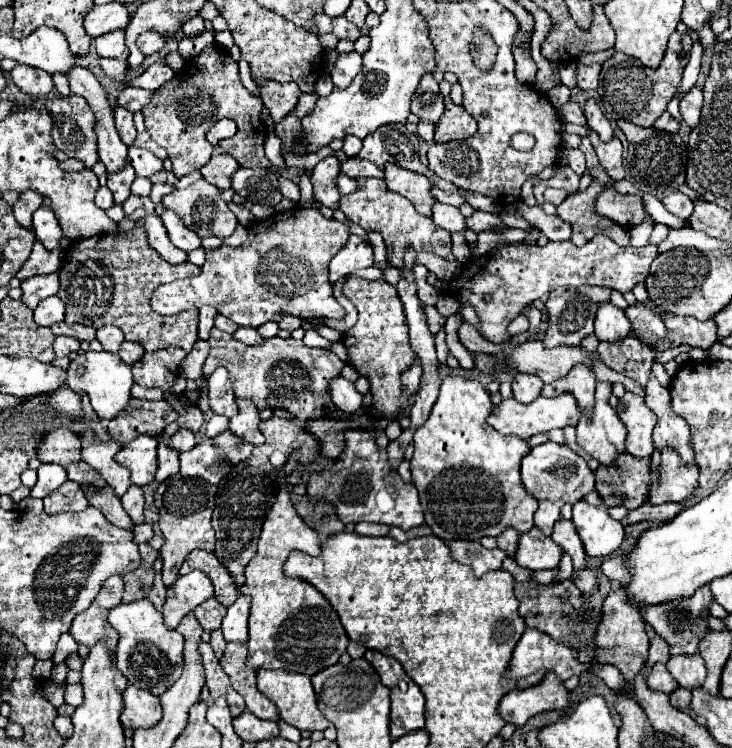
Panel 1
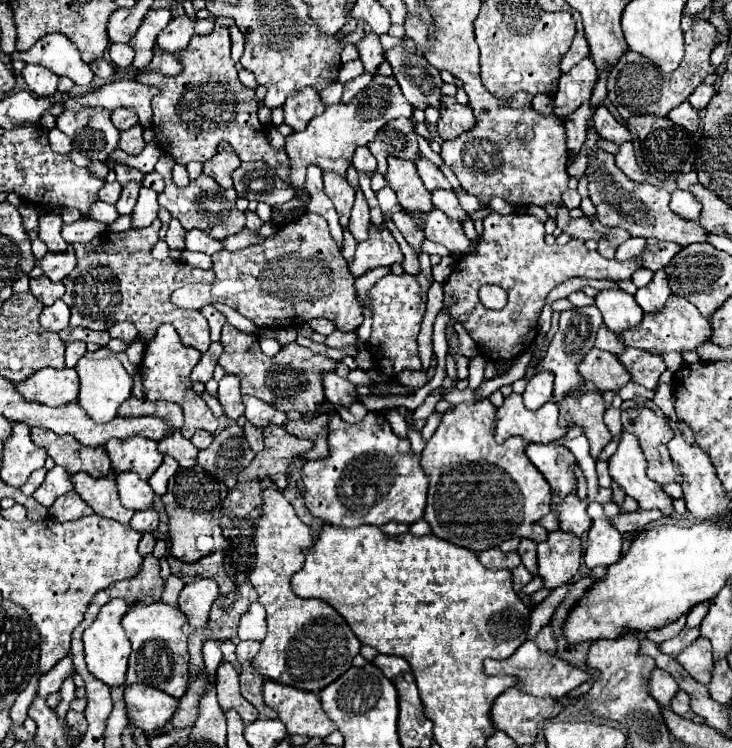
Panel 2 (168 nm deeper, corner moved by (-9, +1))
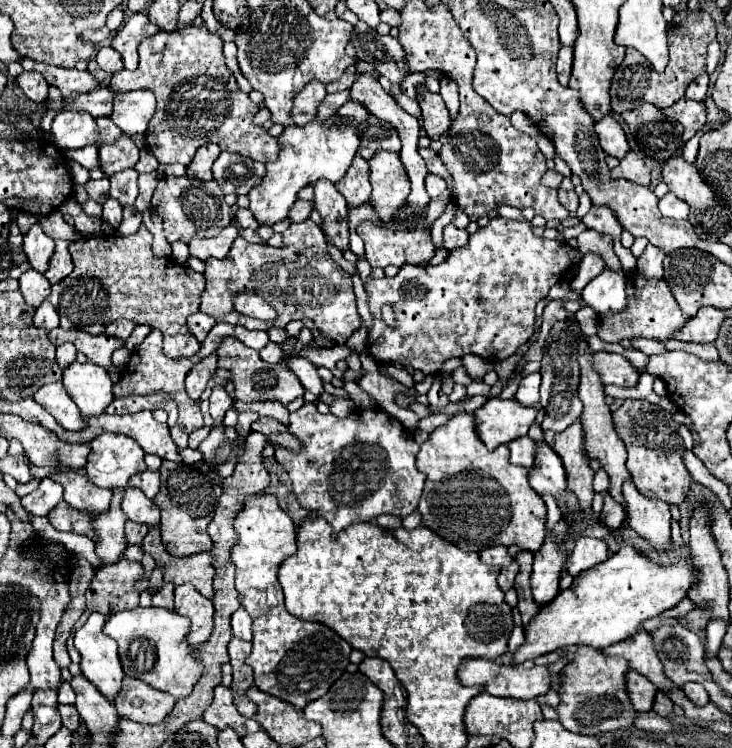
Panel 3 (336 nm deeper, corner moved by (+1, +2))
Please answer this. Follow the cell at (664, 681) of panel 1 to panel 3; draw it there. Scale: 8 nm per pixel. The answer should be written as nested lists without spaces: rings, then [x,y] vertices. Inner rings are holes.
[[[628,670],[626,672],[626,692],[636,712],[648,712],[652,708],[654,694],[658,692],[658,688],[646,676],[634,670]]]

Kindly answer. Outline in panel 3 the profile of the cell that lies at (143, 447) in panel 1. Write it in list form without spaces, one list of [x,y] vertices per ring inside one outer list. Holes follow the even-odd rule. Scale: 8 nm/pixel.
[[[102,434],[90,442],[86,476],[100,488],[128,486],[128,480],[146,470],[144,450],[128,436]]]

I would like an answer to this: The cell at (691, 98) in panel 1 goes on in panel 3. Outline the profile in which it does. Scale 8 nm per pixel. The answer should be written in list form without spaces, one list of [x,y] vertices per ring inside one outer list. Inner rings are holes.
[[[702,74],[702,76],[698,76],[698,78],[688,86],[686,98],[690,98],[690,100],[704,100],[706,90],[708,90],[708,74]]]

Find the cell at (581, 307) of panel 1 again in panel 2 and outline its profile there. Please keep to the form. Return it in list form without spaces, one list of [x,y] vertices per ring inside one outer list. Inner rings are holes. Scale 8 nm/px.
[[[596,305],[574,307],[574,309],[568,309],[568,311],[564,311],[560,315],[560,327],[558,327],[556,335],[552,337],[546,355],[536,365],[538,369],[546,369],[546,371],[552,371],[556,375],[556,381],[554,381],[554,399],[560,401],[566,393],[574,391],[584,381],[582,375],[576,369],[576,363],[594,347],[594,339],[596,339],[596,333],[598,333],[600,325],[602,325],[602,315],[600,315],[600,311],[598,311]]]

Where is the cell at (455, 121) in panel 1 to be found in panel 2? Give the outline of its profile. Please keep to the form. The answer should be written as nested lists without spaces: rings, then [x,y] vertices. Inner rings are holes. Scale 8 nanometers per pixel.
[[[442,97],[438,135],[444,141],[456,139],[458,135],[470,131],[474,125],[476,125],[476,117],[472,107],[460,105],[454,97]]]

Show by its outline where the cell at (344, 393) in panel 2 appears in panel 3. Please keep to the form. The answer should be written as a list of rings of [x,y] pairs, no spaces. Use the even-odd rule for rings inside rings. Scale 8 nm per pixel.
[[[292,356],[292,358],[282,358],[282,362],[296,374],[296,378],[302,382],[302,386],[306,390],[310,390],[316,396],[322,394],[322,390],[324,390],[322,380],[316,374],[316,366],[310,360],[306,360],[302,356]]]

